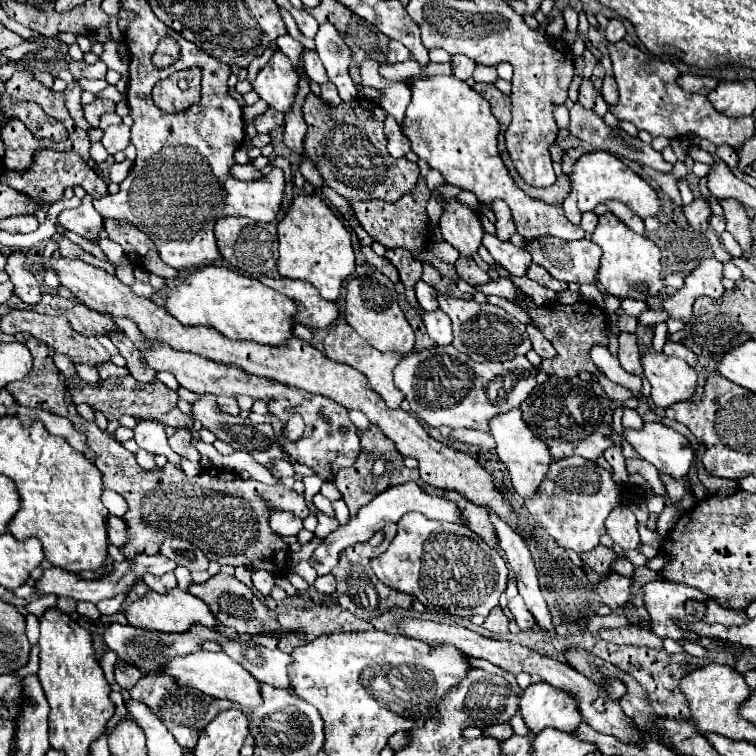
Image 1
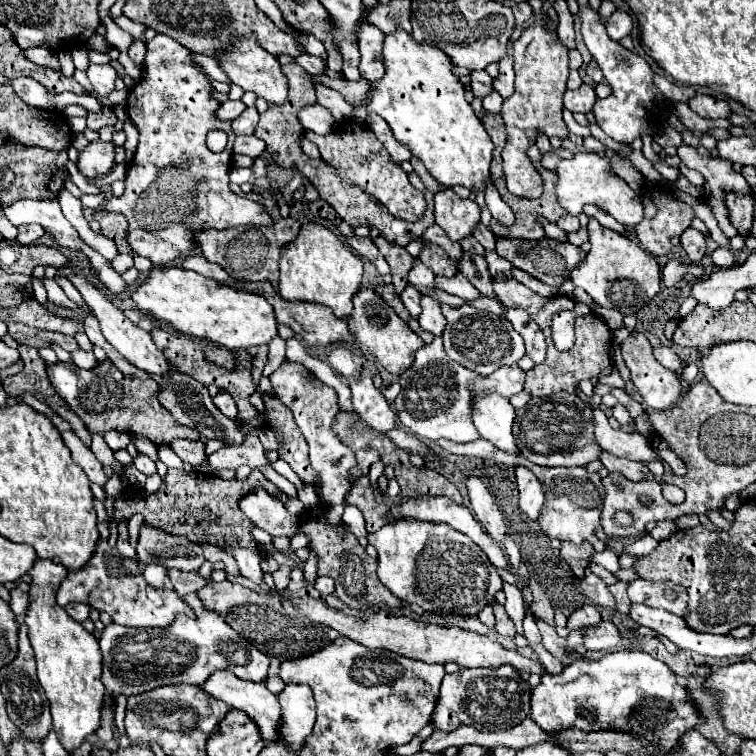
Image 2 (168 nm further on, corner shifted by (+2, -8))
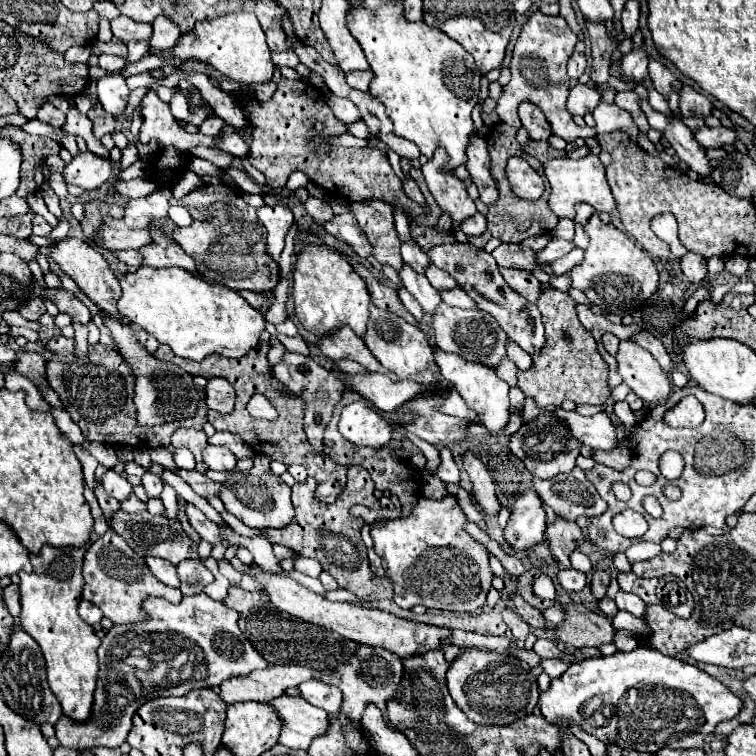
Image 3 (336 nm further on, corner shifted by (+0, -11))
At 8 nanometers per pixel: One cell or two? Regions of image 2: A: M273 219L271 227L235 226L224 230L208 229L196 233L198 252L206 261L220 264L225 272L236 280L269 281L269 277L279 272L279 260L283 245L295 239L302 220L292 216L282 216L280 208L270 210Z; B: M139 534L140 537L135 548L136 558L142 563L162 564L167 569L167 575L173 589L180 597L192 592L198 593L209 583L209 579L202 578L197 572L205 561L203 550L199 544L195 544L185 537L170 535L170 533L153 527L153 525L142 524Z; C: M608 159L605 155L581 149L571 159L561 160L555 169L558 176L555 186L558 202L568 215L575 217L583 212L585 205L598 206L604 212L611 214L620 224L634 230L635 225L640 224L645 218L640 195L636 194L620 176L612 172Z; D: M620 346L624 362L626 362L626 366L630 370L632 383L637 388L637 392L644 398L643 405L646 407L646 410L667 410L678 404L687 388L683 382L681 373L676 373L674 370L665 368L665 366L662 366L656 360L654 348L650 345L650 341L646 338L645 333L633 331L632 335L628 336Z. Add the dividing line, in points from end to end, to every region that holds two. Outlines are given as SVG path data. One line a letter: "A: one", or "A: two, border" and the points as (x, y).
A: one
B: two, border (167, 569), (175, 567), (182, 571), (196, 572)
C: one
D: one

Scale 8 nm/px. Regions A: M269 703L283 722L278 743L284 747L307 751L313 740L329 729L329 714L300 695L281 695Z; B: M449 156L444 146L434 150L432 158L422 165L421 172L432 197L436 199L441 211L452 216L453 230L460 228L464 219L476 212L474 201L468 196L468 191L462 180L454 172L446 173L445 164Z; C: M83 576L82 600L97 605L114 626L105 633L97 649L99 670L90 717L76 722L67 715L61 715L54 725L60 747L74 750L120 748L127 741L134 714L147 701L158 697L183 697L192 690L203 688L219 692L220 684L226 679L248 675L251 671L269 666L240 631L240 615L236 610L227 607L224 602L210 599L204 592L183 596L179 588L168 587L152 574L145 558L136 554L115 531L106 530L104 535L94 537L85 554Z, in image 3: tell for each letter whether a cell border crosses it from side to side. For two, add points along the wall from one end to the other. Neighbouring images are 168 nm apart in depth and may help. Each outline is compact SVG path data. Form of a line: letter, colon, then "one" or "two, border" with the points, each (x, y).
A: one
B: one
C: two, border (182, 595), (176, 603), (148, 595), (140, 606), (142, 620), (114, 624)

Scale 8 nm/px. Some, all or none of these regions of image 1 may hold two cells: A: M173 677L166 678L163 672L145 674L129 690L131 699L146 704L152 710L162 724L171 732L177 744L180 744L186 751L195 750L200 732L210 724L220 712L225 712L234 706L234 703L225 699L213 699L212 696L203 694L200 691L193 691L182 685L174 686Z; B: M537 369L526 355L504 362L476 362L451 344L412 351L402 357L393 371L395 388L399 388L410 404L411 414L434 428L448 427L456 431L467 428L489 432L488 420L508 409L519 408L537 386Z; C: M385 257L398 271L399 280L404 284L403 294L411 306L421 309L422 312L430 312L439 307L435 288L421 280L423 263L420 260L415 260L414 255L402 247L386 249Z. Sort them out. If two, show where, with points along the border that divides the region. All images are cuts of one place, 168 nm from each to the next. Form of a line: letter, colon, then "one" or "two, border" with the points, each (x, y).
A: one
B: one
C: two, border (420, 280), (418, 279), (412, 285), (415, 300), (420, 308)

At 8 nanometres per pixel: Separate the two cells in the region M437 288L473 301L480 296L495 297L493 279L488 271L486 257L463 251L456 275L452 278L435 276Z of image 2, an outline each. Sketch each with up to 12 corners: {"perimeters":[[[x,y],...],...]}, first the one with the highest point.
{"perimeters":[[[463,251],[458,270],[483,296],[495,297],[486,257]],[[459,270],[435,276],[437,288],[473,301],[483,294]]]}

